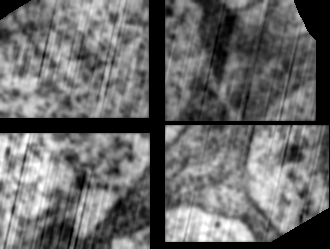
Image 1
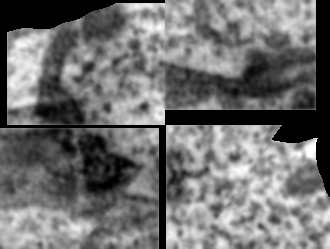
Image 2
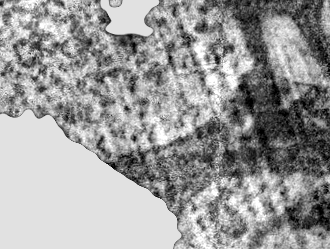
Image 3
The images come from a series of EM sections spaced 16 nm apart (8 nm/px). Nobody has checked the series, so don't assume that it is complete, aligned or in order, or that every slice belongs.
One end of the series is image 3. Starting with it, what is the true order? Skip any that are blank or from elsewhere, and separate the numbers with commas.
3, 1, 2

